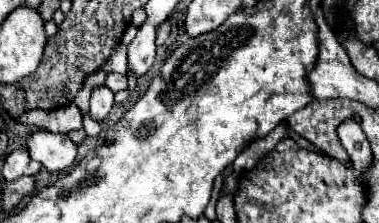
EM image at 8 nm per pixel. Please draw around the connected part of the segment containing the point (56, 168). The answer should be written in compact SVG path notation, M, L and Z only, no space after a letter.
M40 130L28 136L28 152L48 172L62 172L72 168L78 148L66 134Z

